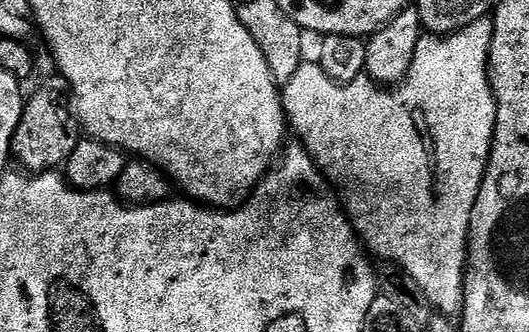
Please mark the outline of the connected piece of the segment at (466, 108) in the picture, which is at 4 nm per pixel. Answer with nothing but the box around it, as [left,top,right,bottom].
[281,16,498,316]

